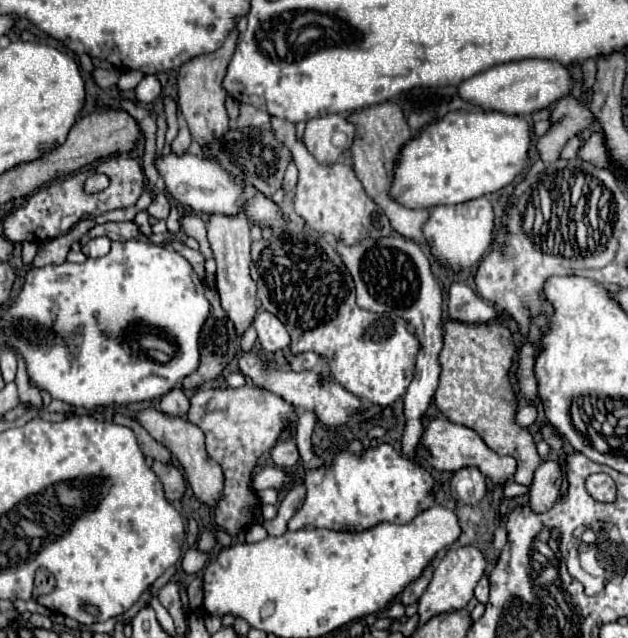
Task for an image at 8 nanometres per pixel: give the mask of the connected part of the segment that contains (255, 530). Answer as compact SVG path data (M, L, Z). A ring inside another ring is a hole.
M250 525L248 529L246 529L246 533L244 533L244 539L248 541L248 543L256 543L256 541L262 541L264 537L267 537L268 533L262 525Z

